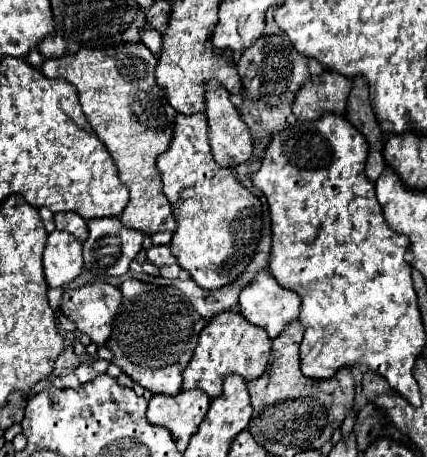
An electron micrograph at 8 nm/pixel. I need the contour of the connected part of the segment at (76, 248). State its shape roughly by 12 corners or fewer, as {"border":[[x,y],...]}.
{"border":[[53,230],[43,252],[49,288],[67,286],[83,268],[81,242]]}

